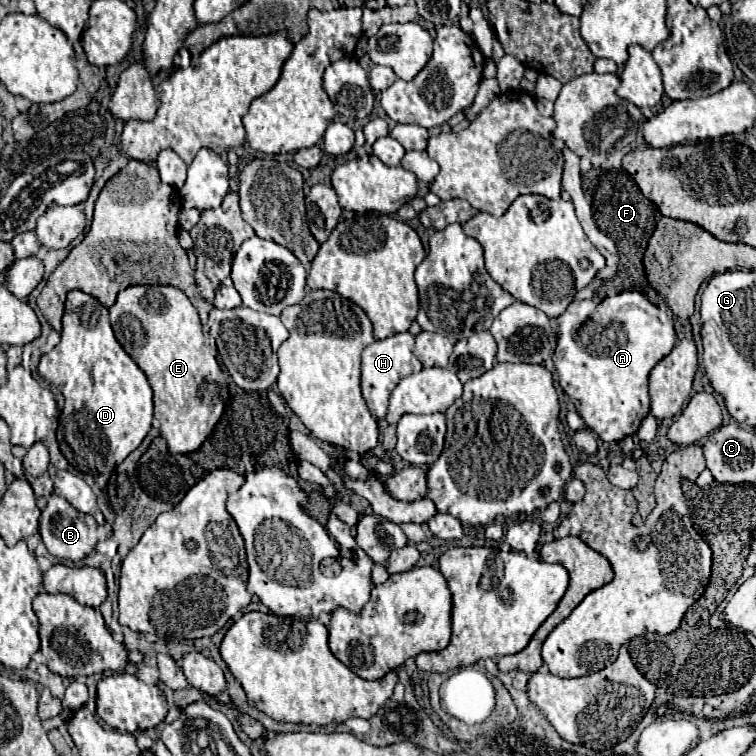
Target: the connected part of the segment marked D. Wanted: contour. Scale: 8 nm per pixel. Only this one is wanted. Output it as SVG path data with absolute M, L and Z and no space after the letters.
M79 290L67 294L61 342L53 352L41 356L37 372L41 378L57 386L65 398L61 426L65 428L67 442L61 440L61 448L79 472L91 472L91 462L97 472L111 474L151 430L152 388L147 376L117 342L109 324L109 312L97 298Z

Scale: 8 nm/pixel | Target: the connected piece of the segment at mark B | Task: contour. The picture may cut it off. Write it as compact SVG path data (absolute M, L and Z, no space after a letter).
M53 494L53 496L47 500L45 510L41 512L39 534L41 534L47 550L49 550L53 556L65 558L65 560L71 560L71 562L83 560L83 558L95 548L95 544L97 544L99 540L107 538L105 528L99 526L93 516L77 512L65 498L61 498L61 496L57 496L57 494Z

